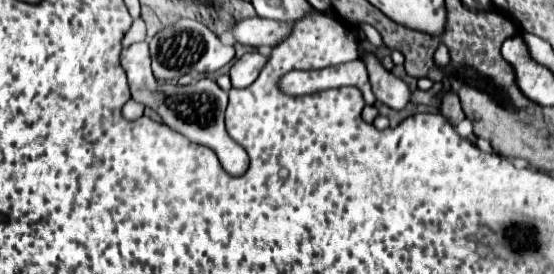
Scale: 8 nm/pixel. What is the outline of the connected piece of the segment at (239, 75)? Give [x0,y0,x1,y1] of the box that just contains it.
[231,51,267,87]

